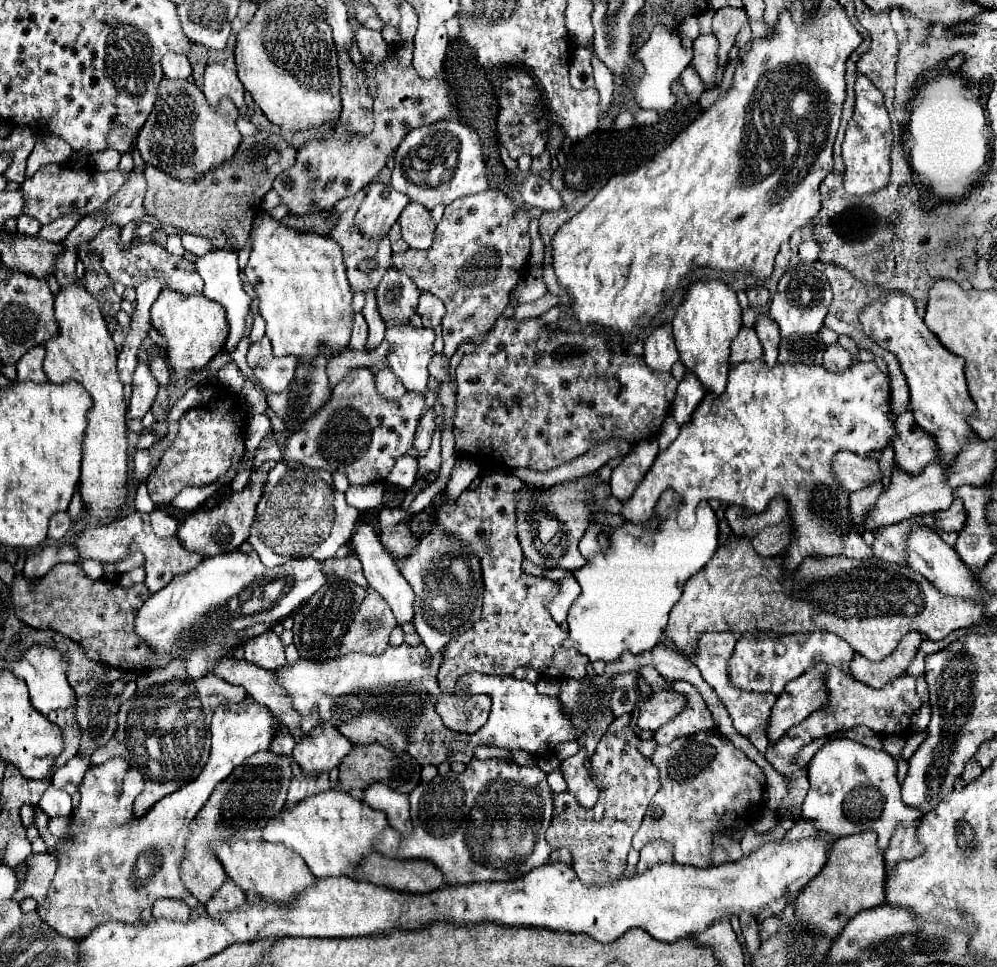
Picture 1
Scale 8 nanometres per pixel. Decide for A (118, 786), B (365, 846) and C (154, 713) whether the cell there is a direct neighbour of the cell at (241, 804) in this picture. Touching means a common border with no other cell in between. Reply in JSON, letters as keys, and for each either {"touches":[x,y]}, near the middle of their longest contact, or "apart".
{"A":{"touches":[211,794]},"B":{"touches":[269,821]},"C":"apart"}

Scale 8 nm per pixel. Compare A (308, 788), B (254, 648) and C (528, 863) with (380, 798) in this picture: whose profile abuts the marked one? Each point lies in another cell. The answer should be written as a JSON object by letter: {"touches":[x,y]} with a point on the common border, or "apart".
{"A":"apart","B":"apart","C":{"touches":[410,818]}}

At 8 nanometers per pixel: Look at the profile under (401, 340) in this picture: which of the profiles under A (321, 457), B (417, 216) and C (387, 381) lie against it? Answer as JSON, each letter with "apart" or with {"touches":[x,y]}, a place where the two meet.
{"A":{"touches":[415,393]},"B":"apart","C":{"touches":[397,377]}}

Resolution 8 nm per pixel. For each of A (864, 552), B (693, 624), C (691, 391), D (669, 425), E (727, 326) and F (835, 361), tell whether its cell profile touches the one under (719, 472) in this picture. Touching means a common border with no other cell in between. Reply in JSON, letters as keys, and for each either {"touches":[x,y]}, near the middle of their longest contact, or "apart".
{"A":{"touches":[844,541]},"B":{"touches":[821,557]},"C":{"touches":[693,411]},"D":{"touches":[673,440]},"E":{"touches":[725,385]},"F":{"touches":[834,372]}}

